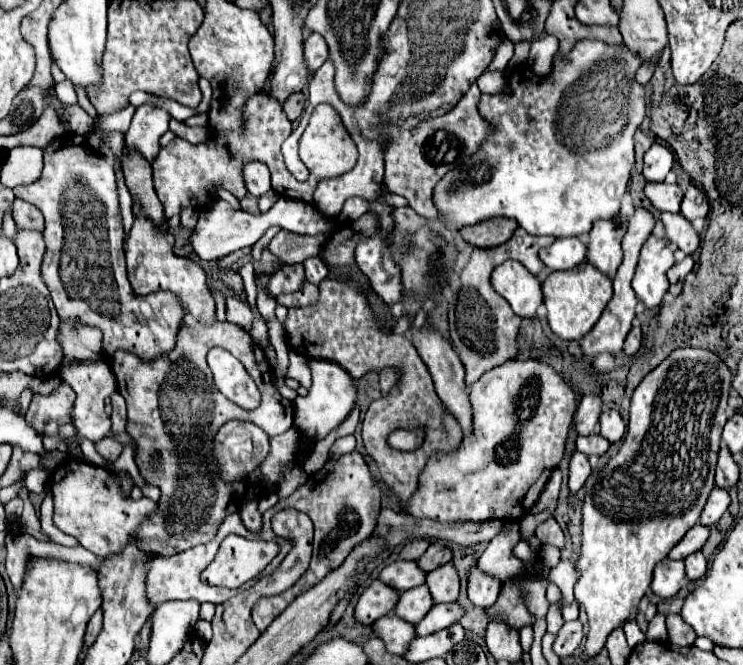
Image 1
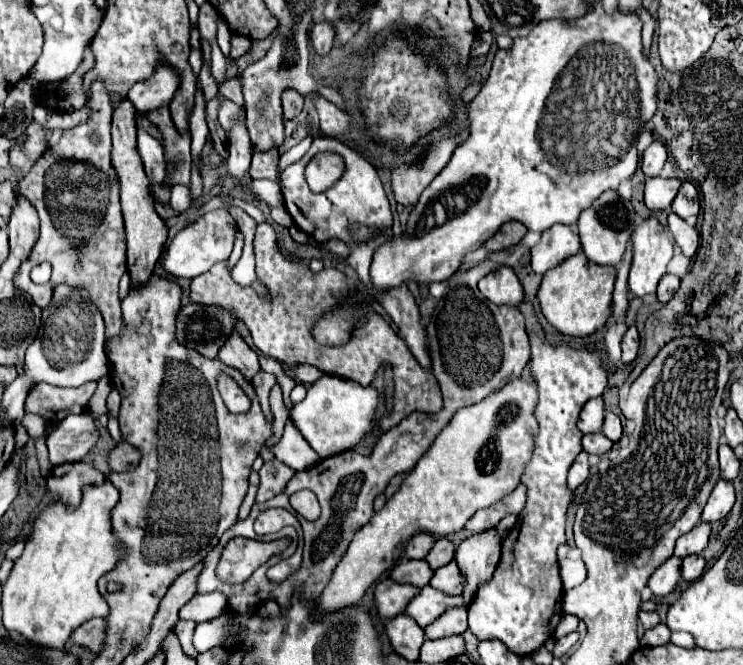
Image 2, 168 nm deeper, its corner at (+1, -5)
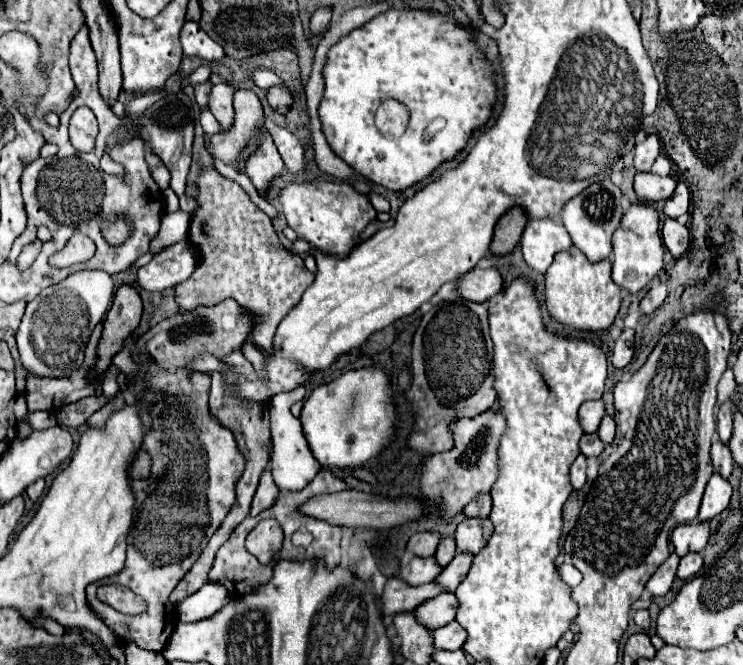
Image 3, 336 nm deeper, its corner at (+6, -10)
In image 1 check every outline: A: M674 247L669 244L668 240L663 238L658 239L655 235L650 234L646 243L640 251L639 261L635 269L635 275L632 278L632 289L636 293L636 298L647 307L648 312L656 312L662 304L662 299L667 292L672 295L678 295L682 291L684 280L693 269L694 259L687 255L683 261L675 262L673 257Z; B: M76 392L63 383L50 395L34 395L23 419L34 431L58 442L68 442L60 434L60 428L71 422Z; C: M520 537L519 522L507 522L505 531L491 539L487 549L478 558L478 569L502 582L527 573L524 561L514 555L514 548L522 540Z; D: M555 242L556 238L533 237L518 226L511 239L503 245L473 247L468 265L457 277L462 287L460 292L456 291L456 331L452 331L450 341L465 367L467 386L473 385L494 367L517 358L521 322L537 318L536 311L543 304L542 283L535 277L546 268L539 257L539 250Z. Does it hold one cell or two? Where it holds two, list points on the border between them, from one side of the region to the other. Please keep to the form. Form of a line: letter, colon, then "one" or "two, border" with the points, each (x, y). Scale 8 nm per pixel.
A: two, border (675, 262), (667, 271), (669, 291)
B: one
C: one
D: two, border (534, 274), (519, 260), (514, 259), (505, 260), (490, 274), (493, 288), (522, 319)

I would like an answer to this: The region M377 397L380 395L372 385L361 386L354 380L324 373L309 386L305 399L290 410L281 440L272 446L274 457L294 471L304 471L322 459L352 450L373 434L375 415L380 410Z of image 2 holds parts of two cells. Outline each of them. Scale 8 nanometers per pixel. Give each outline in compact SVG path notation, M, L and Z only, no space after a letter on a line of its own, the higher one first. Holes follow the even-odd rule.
M324 373L309 386L305 399L294 404L290 410L291 421L322 459L330 458L352 450L373 434L375 415L380 410L377 409L377 397L380 395L372 385L361 386L354 380Z
M291 417L287 419L281 440L272 446L274 457L283 461L294 471L304 471L313 468L322 458L311 448L300 430L295 427Z

